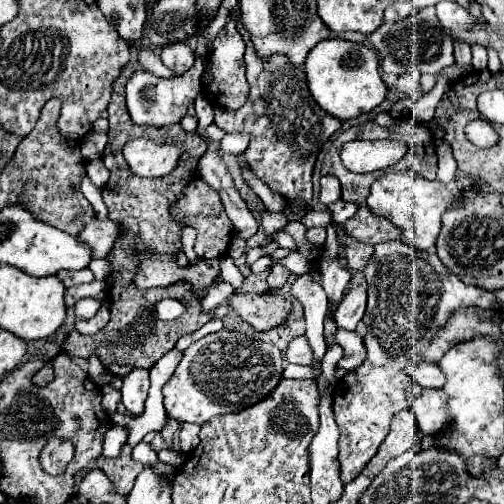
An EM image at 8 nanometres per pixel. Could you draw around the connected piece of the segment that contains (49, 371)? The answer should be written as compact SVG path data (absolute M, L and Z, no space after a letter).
M43 367L35 377L33 377L33 385L35 387L45 387L47 383L53 381L53 367Z

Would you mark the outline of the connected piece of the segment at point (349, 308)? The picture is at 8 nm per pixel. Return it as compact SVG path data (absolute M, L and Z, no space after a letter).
M363 285L347 289L335 311L335 323L343 329L355 329L365 313L365 305L367 305L367 289Z

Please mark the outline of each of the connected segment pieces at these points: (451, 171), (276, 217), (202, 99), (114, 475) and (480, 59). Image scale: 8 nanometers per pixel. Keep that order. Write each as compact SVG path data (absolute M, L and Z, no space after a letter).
M441 143L441 145L437 147L437 157L439 157L437 179L439 179L443 185L449 185L451 179L453 179L453 175L455 175L455 171L457 171L457 163L455 163L455 159L453 159L453 155L451 155L449 145Z
M263 213L263 219L261 219L261 227L265 229L265 233L275 233L279 229L283 229L287 225L287 217L283 213Z
M199 93L195 97L195 111L197 111L197 119L199 119L197 133L203 133L213 123L213 105L207 101L207 97L203 93Z
M125 445L123 453L117 457L117 467L107 467L107 459L99 459L99 469L103 469L107 473L107 477L115 483L115 489L121 495L127 495L133 489L135 477L143 471L143 465L133 461L131 457L131 447Z
M473 45L473 65L477 71L487 67L487 49L483 49L481 45Z

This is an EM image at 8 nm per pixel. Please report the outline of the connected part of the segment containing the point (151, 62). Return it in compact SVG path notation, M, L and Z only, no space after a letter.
M139 48L138 60L147 71L151 71L159 77L174 78L177 76L172 70L163 65L159 56L151 50Z

